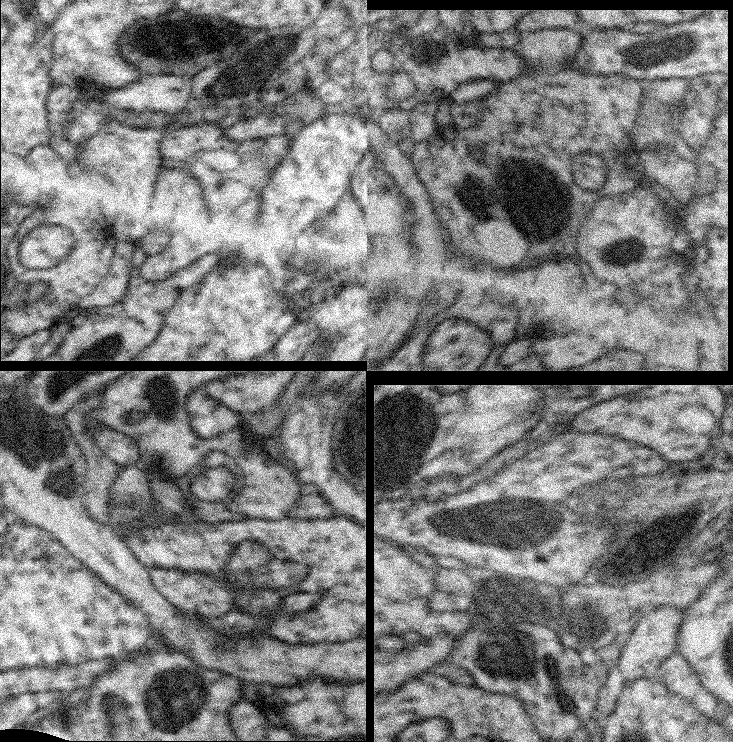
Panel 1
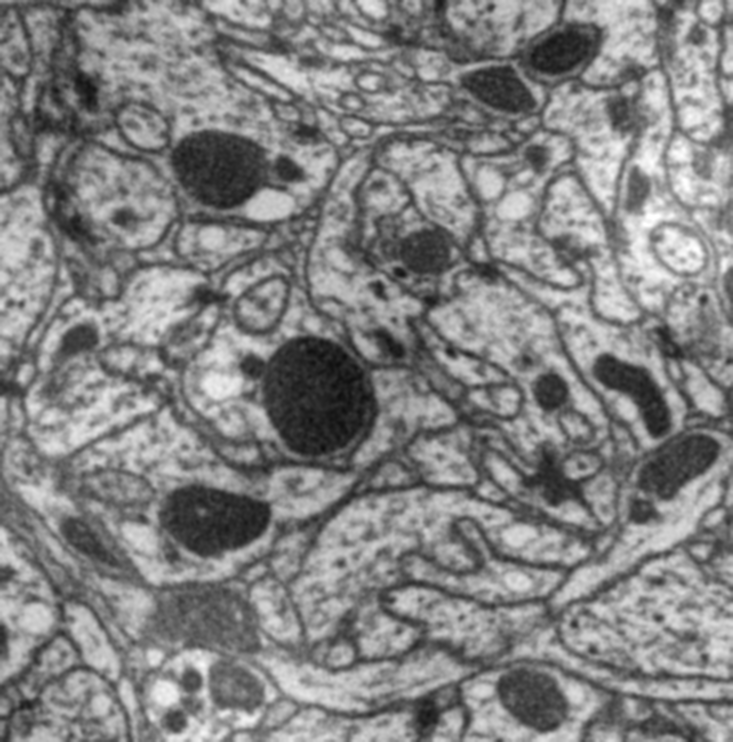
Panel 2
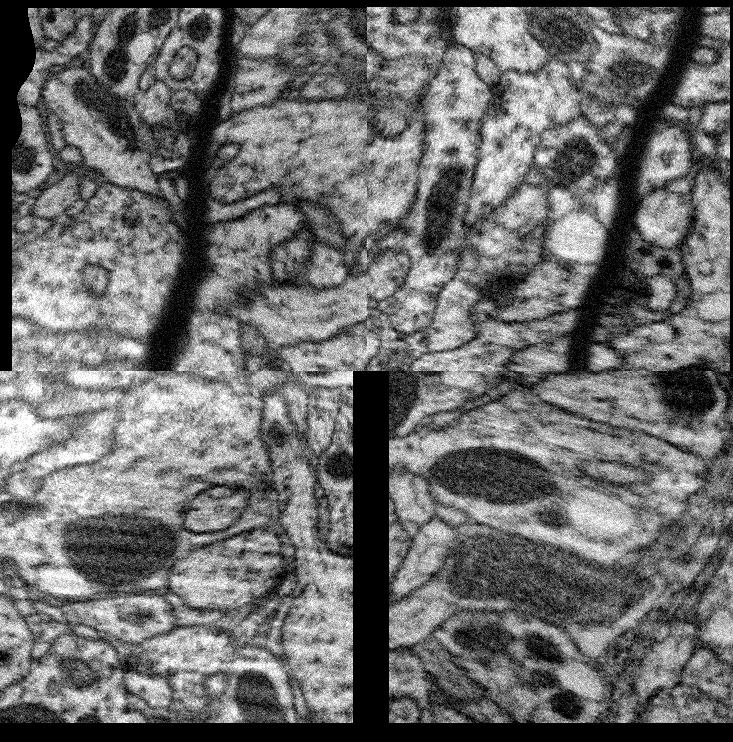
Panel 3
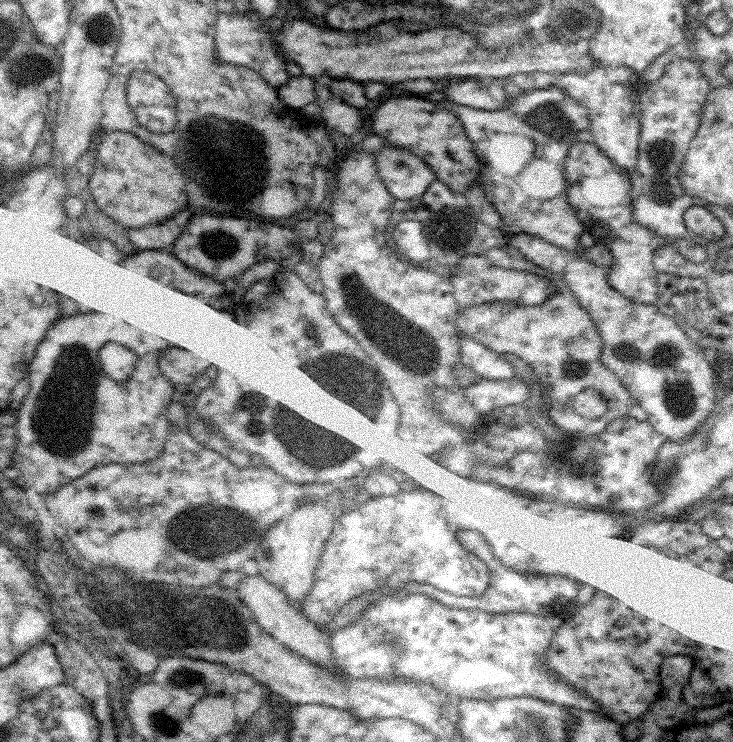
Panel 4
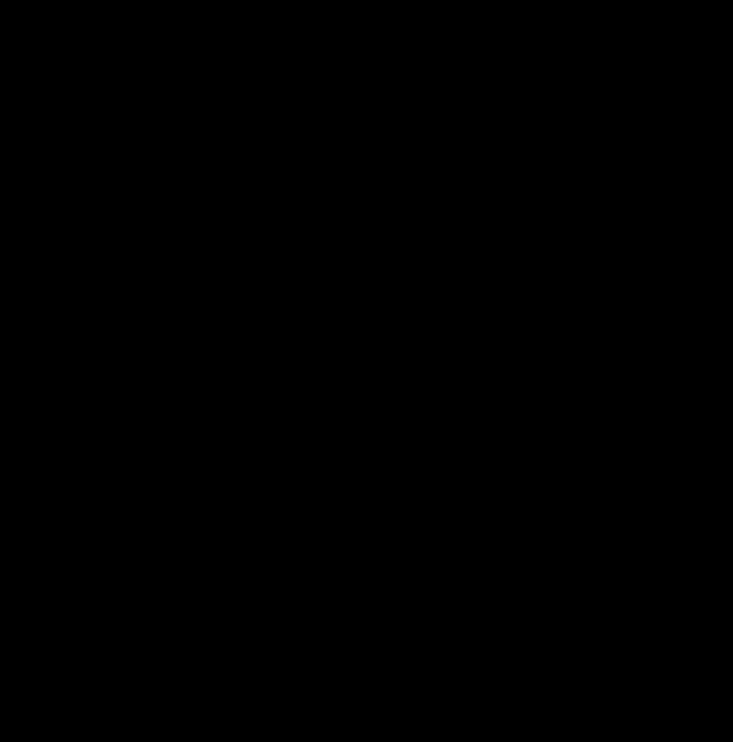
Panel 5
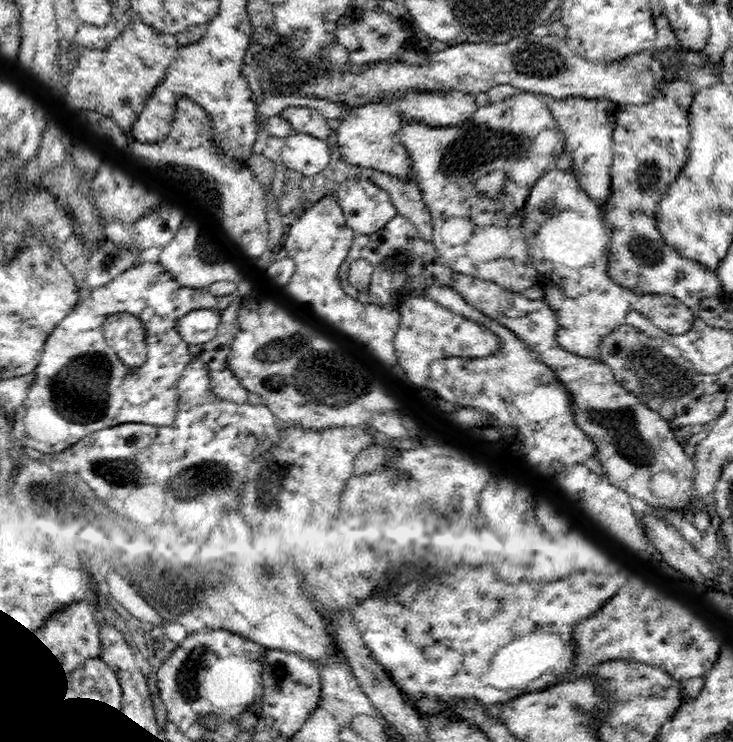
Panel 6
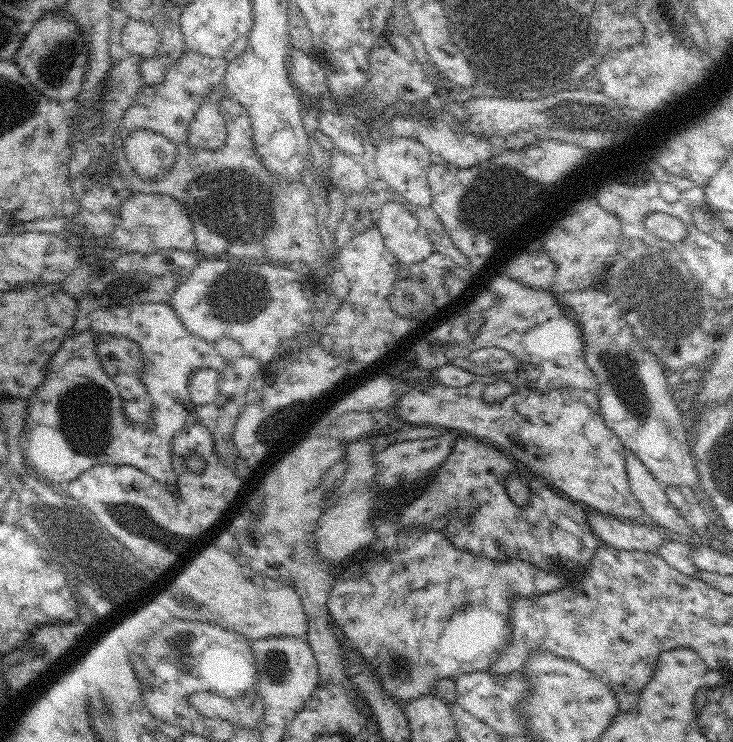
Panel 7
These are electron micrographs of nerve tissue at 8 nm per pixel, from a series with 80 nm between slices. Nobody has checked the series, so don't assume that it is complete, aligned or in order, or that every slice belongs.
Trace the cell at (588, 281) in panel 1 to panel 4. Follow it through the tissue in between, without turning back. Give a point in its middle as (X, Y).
(161, 238)

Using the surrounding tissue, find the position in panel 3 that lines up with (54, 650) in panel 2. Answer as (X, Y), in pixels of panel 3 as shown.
(711, 667)

